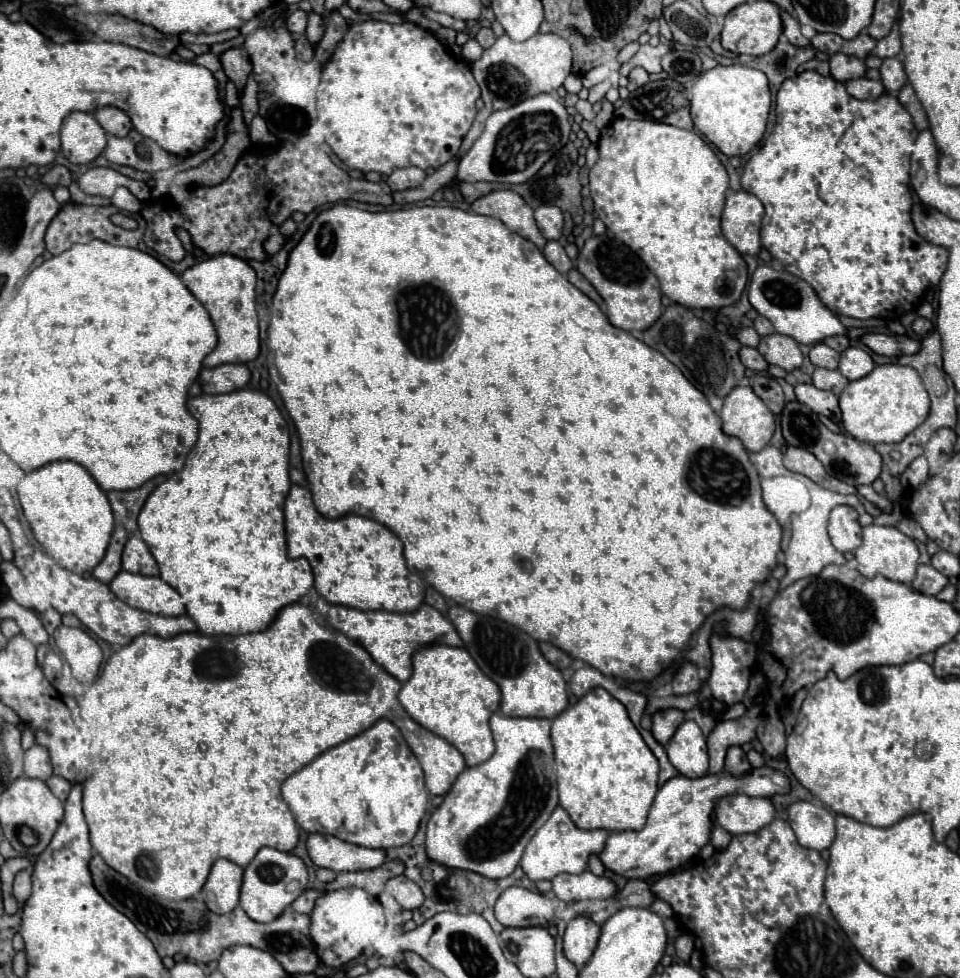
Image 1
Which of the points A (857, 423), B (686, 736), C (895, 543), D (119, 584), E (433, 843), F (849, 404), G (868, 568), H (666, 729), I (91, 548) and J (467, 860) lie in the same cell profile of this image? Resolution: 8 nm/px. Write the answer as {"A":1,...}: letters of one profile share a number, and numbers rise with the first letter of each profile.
{"A":1,"B":2,"C":3,"D":4,"E":5,"F":1,"G":3,"H":6,"I":7,"J":5}

